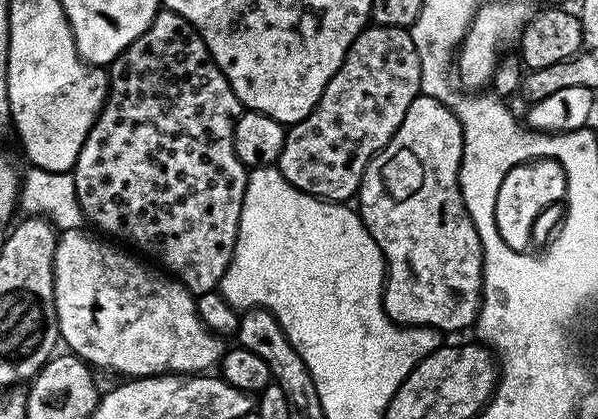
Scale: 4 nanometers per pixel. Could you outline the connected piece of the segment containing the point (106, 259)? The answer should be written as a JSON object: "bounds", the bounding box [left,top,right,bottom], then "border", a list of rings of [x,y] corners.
{"bounds":[54,228,228,378],"border":[[[73,228],[61,233],[54,251],[54,301],[61,343],[67,344],[73,355],[95,369],[107,368],[110,372],[119,372],[122,378],[202,374],[213,369],[210,367],[213,364],[215,367],[226,355],[228,344],[223,337],[215,336],[204,326],[195,293],[189,292],[179,280],[151,266],[145,259],[129,256],[125,247],[93,231],[86,231]]]}

